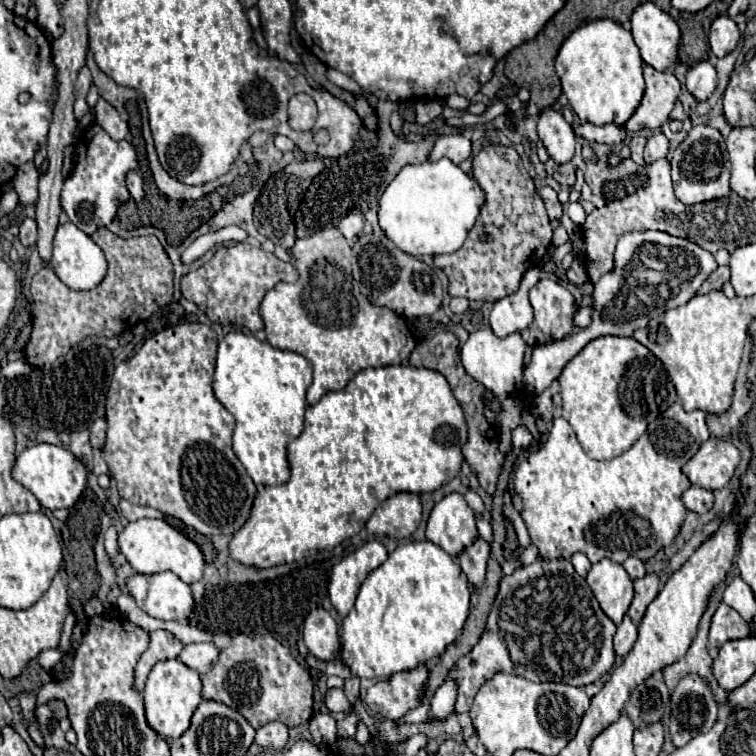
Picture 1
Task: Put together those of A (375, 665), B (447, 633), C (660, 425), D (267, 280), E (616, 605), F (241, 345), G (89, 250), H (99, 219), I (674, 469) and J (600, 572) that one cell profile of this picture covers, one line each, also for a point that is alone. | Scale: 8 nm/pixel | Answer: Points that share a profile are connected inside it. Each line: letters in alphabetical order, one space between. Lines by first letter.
A B
C I
D
E J
F
G
H

